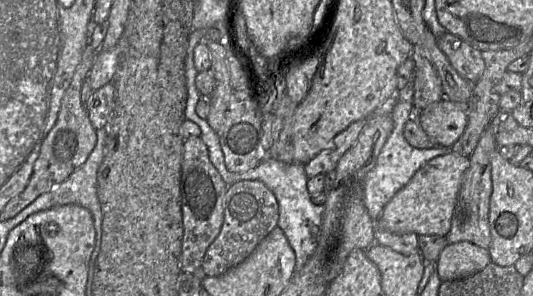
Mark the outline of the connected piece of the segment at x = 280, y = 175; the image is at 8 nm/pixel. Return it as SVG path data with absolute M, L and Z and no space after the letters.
M206 29L190 30L189 32L188 49L185 58L186 87L188 90L185 118L196 123L200 127L200 138L208 148L210 161L218 170L227 185L232 185L240 180L259 180L274 193L279 206L277 226L283 230L290 246L295 252L295 271L299 271L304 267L317 248L324 213L324 205L314 205L311 202L311 195L307 189L308 177L302 164L285 163L272 157L266 157L255 168L243 173L233 173L226 168L224 154L220 145L218 134L211 128L206 119L198 116L195 110L195 107L202 95L195 84L198 72L194 66L193 53L195 47L205 36Z

